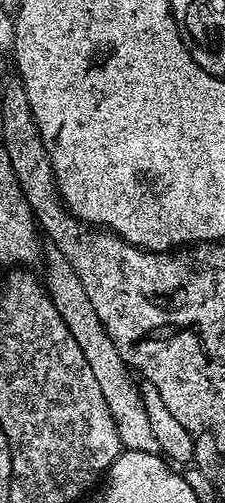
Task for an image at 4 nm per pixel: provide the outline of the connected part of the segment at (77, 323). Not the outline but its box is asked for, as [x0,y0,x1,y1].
[40,247,158,453]

